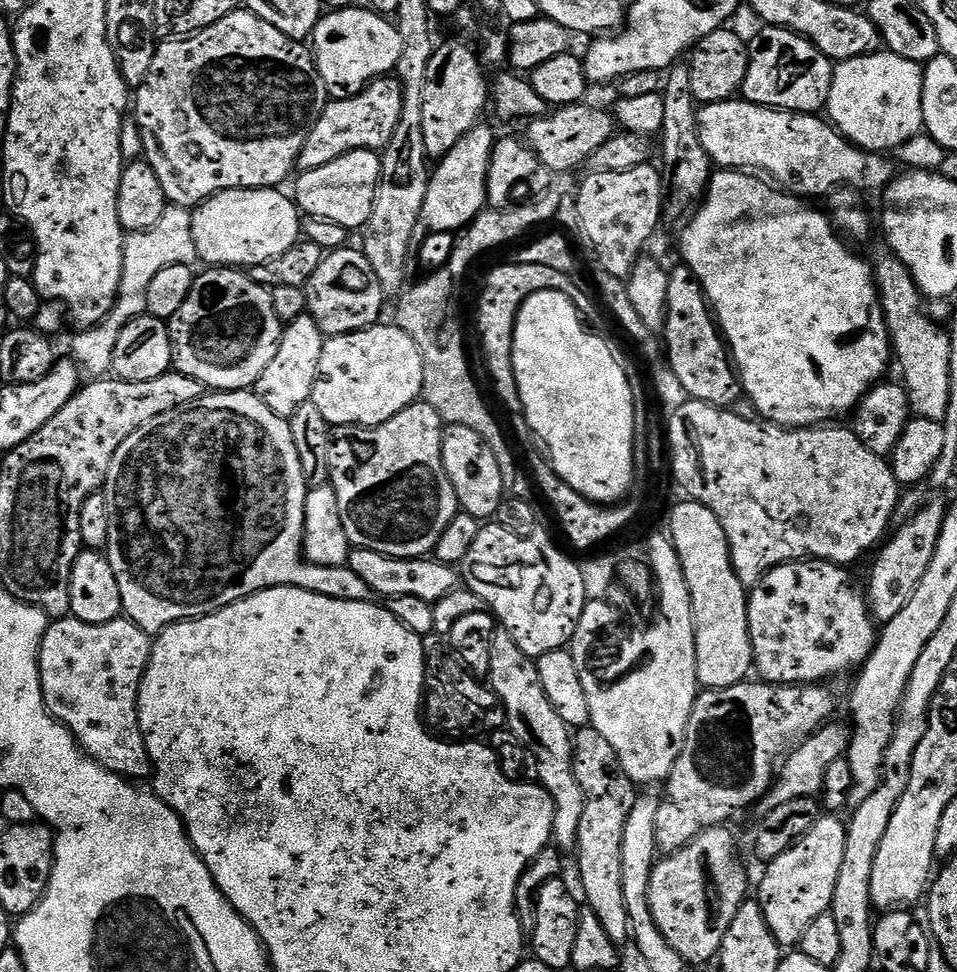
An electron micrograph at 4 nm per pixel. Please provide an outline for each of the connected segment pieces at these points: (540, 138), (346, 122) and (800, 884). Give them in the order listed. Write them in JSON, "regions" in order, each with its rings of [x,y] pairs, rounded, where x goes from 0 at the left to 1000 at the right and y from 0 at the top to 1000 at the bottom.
{"regions":[[[[614,105],[581,111],[574,114],[572,119],[553,122],[551,128],[550,147],[578,179],[598,177],[608,169],[613,170],[625,150],[633,150],[633,146],[637,146],[637,142],[646,136],[643,118],[638,114],[630,115],[627,111],[618,111]]],[[[414,80],[392,82],[370,101],[344,102],[316,150],[309,165],[310,174],[313,177],[332,175],[332,171],[341,171],[341,167],[349,167],[349,163],[357,158],[379,152],[400,154],[408,142],[412,142],[412,134],[416,134],[416,121],[420,121],[421,108],[422,90]]],[[[874,837],[858,838],[855,846],[831,868],[821,879],[813,879],[813,883],[801,886],[798,902],[794,905],[792,925],[796,932],[796,940],[800,940],[800,949],[807,958],[807,964],[813,968],[816,976],[828,977],[835,972],[838,961],[846,954],[846,949],[860,938],[866,937],[871,924],[871,912],[876,908],[876,895],[880,895],[880,879],[884,879],[883,845],[877,844]]]]}

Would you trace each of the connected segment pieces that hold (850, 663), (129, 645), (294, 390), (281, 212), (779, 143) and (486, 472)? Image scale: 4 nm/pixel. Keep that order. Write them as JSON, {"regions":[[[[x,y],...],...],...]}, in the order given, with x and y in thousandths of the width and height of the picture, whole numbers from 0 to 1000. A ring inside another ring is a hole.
{"regions":[[[[828,576],[823,580],[813,582],[801,588],[782,610],[782,643],[784,644],[784,660],[786,662],[786,682],[789,690],[794,690],[793,699],[805,704],[856,704],[869,702],[873,695],[881,691],[898,688],[907,680],[907,674],[911,672],[911,666],[915,663],[917,653],[916,643],[909,629],[909,622],[904,610],[894,606],[890,593],[885,583],[877,580],[868,580],[866,576]]],[[[59,636],[51,641],[48,652],[42,662],[42,705],[46,715],[46,725],[50,727],[52,736],[75,752],[75,758],[93,778],[100,781],[107,788],[111,788],[116,794],[122,794],[125,798],[139,805],[150,805],[146,802],[153,801],[154,798],[156,801],[161,794],[159,781],[153,772],[153,763],[146,750],[146,703],[150,700],[150,690],[155,688],[155,682],[159,676],[160,662],[160,655],[156,651],[150,650],[143,642],[133,636],[110,642],[91,642],[78,636]]],[[[321,323],[300,330],[297,343],[290,356],[290,364],[286,364],[282,377],[274,381],[274,389],[265,397],[268,407],[286,422],[286,426],[304,430],[316,417],[326,410],[326,402],[334,384],[336,360],[341,347],[332,331]]],[[[246,193],[220,202],[201,218],[206,264],[217,274],[241,274],[258,278],[264,272],[281,272],[316,246],[316,219],[304,201],[296,202],[288,193]]],[[[776,101],[734,107],[730,108],[727,116],[734,150],[749,174],[785,175],[787,178],[797,179],[816,194],[837,204],[848,204],[844,202],[860,202],[861,204],[880,192],[893,193],[900,199],[908,200],[907,198],[913,197],[914,193],[923,195],[932,188],[934,169],[927,159],[918,156],[905,156],[894,151],[884,141],[878,139],[864,122],[856,123],[857,121],[856,118],[843,115],[818,115],[812,111],[792,109]]],[[[467,437],[462,451],[462,479],[466,479],[466,492],[470,492],[470,500],[474,500],[481,526],[503,537],[513,536],[529,512],[529,499],[525,479],[520,479],[520,471],[516,471],[516,463],[512,463],[504,447],[491,442],[491,438]]]]}

